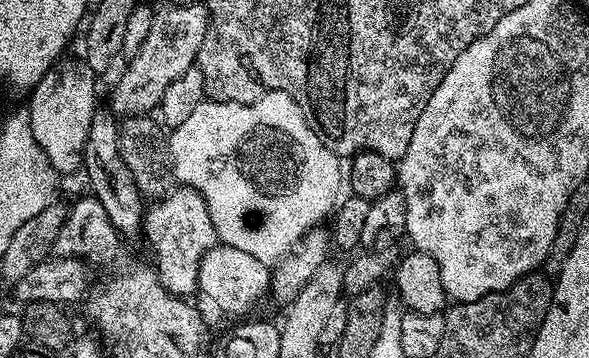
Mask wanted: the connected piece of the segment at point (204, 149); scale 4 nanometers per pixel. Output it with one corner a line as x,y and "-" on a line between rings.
265,91
260,95
264,96
249,104
206,98
182,126
171,129
167,141
175,179
183,187
202,194
210,210
210,222
214,222
217,241
251,254
258,262
275,266
291,253
307,232
321,227
324,219
333,215
341,195
342,160
322,142
300,104
294,102
290,94

